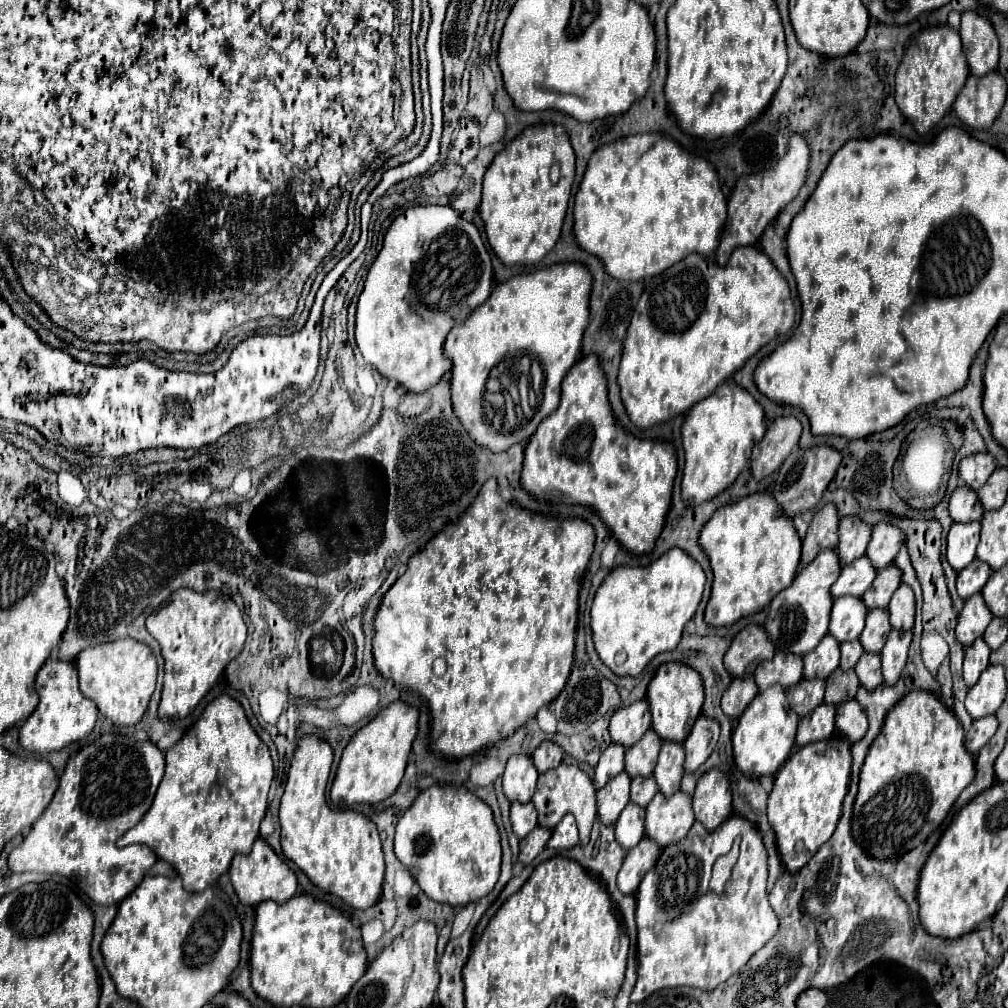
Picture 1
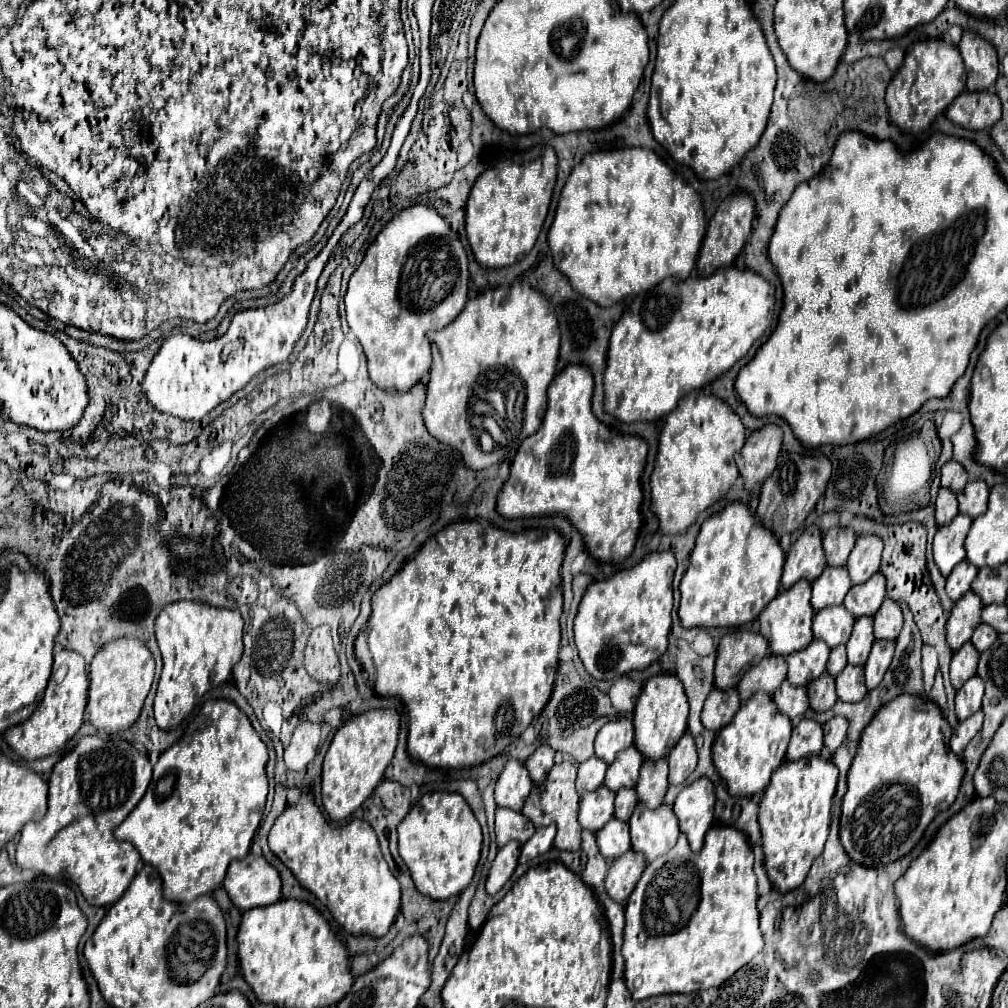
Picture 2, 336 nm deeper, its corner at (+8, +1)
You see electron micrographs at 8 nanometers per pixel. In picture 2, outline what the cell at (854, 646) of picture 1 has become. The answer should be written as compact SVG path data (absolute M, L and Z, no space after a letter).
M845 646L833 648L831 656L829 656L829 664L827 664L827 672L831 676L837 676L843 668L847 666L847 654L845 654Z

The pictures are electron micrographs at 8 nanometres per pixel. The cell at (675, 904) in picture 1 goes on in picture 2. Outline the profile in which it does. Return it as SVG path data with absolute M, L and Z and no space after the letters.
M715 824L709 828L705 844L697 854L691 852L687 838L681 834L679 842L667 854L647 864L625 906L625 984L633 1000L645 1000L659 994L689 994L721 986L741 966L751 962L751 958L763 948L757 898L753 852L743 832Z

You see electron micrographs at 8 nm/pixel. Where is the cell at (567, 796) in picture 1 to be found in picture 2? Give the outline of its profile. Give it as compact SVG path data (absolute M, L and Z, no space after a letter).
M561 762L555 764L543 784L533 786L525 806L523 814L537 826L549 826L551 822L557 824L557 834L553 846L557 850L567 850L575 852L579 850L581 844L581 824L577 822L577 812L579 812L579 794L575 792L575 776L577 776L577 764L575 762Z

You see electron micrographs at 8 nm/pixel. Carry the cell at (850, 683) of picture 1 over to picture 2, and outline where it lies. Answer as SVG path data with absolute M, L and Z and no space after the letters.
M827 672L823 676L819 676L819 680L813 680L807 686L807 694L809 694L809 704L813 712L825 712L831 710L833 704L837 702L837 694L835 694L835 678L827 676Z

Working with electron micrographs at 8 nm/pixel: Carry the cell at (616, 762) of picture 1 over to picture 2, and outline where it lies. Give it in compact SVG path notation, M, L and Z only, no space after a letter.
M591 756L589 760L579 764L577 772L577 794L583 792L593 792L603 784L607 764L599 756Z

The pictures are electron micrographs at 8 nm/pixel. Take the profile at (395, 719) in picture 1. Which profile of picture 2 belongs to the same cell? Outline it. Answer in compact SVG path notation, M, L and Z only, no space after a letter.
M369 710L349 718L333 736L321 770L321 800L331 820L353 814L383 780L399 736L399 714L395 710Z

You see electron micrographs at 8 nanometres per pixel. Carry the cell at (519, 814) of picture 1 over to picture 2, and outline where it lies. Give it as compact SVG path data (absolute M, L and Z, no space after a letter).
M497 808L495 814L495 836L497 836L497 846L503 848L507 842L517 840L517 842L527 842L535 832L535 826L531 820L527 820L521 812L511 812L505 808Z

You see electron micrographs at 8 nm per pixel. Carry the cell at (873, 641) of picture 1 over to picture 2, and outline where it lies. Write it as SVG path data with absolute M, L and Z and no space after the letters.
M863 616L855 620L853 626L853 634L847 642L847 656L849 656L849 664L865 664L867 656L871 652L875 638L873 638L873 618Z

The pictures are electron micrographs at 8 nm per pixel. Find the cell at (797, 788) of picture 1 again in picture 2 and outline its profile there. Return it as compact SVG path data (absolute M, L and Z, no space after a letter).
M809 756L797 762L783 762L771 776L769 786L759 804L759 824L763 834L765 870L771 884L781 894L799 888L813 860L823 852L829 822L831 822L831 800L837 786L837 768L831 760Z

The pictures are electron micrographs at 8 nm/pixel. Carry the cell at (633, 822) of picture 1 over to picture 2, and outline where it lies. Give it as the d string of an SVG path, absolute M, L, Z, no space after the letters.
M611 818L599 832L595 832L597 846L607 860L615 860L627 850L631 850L629 842L629 824Z

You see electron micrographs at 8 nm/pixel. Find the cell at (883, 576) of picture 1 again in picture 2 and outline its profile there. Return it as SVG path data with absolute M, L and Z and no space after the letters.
M877 572L867 582L853 586L847 592L843 606L855 618L861 618L861 616L873 616L883 604L883 600L885 600L885 576Z

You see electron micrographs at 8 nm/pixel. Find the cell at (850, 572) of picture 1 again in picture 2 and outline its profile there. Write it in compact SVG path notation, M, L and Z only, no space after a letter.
M827 566L823 570L823 574L819 576L819 580L813 582L813 596L811 596L811 606L813 610L821 610L833 604L841 604L845 594L849 592L851 582L847 576L847 568L839 566Z

